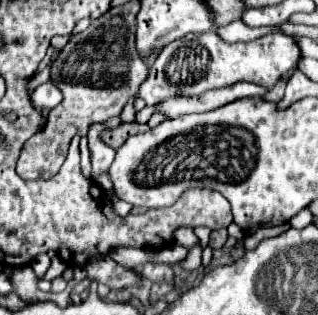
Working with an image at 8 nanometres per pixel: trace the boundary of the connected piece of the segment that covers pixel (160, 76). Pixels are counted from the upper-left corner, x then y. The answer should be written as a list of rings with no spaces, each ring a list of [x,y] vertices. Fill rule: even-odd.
[[[212,30],[206,34],[188,34],[182,36],[180,40],[170,42],[170,46],[166,46],[160,52],[154,66],[148,72],[148,78],[140,86],[140,98],[144,98],[148,104],[156,104],[172,96],[180,94],[196,96],[206,90],[232,86],[242,80],[272,88],[280,80],[280,76],[284,76],[298,64],[298,60],[300,50],[294,38],[286,34],[266,34],[252,42],[236,42],[236,44],[224,42]],[[208,54],[210,54],[210,66],[208,66]]]

